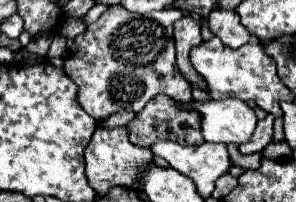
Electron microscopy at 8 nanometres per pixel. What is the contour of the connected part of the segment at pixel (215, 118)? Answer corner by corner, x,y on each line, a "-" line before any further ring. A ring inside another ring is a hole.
233,96
207,102
183,102
179,104
185,110
195,110
201,116
201,134
205,142
223,142
223,144
243,144
255,130
257,116
253,108

